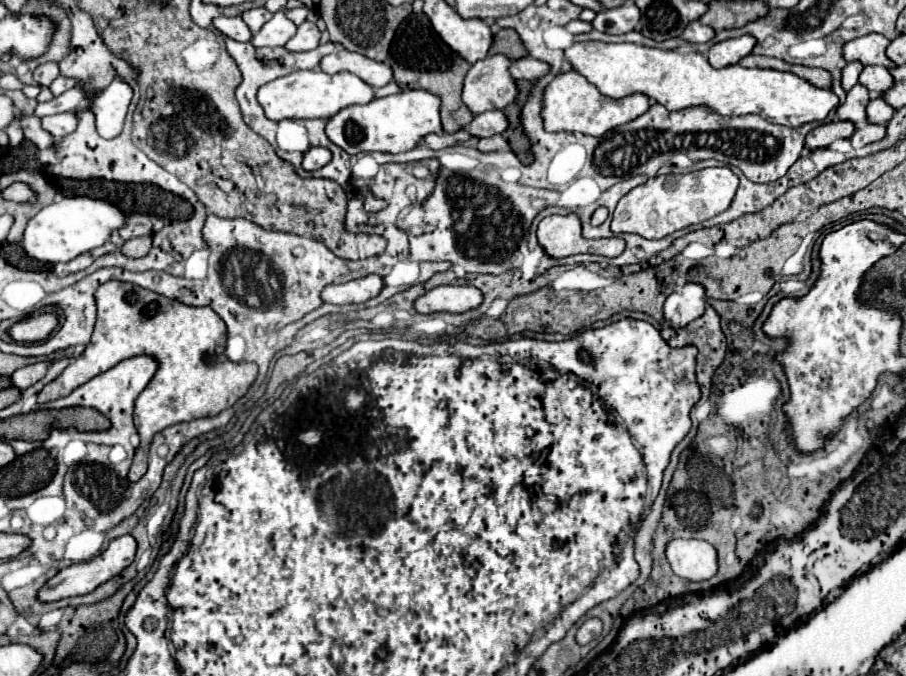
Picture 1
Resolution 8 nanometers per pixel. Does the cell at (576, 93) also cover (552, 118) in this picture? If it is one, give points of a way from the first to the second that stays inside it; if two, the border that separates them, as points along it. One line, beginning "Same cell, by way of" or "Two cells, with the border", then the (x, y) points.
Same cell, by way of (566, 109)

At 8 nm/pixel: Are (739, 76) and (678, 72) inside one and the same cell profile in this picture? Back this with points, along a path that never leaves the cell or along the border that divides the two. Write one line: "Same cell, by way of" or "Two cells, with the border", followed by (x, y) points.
Same cell, by way of (680, 79)

